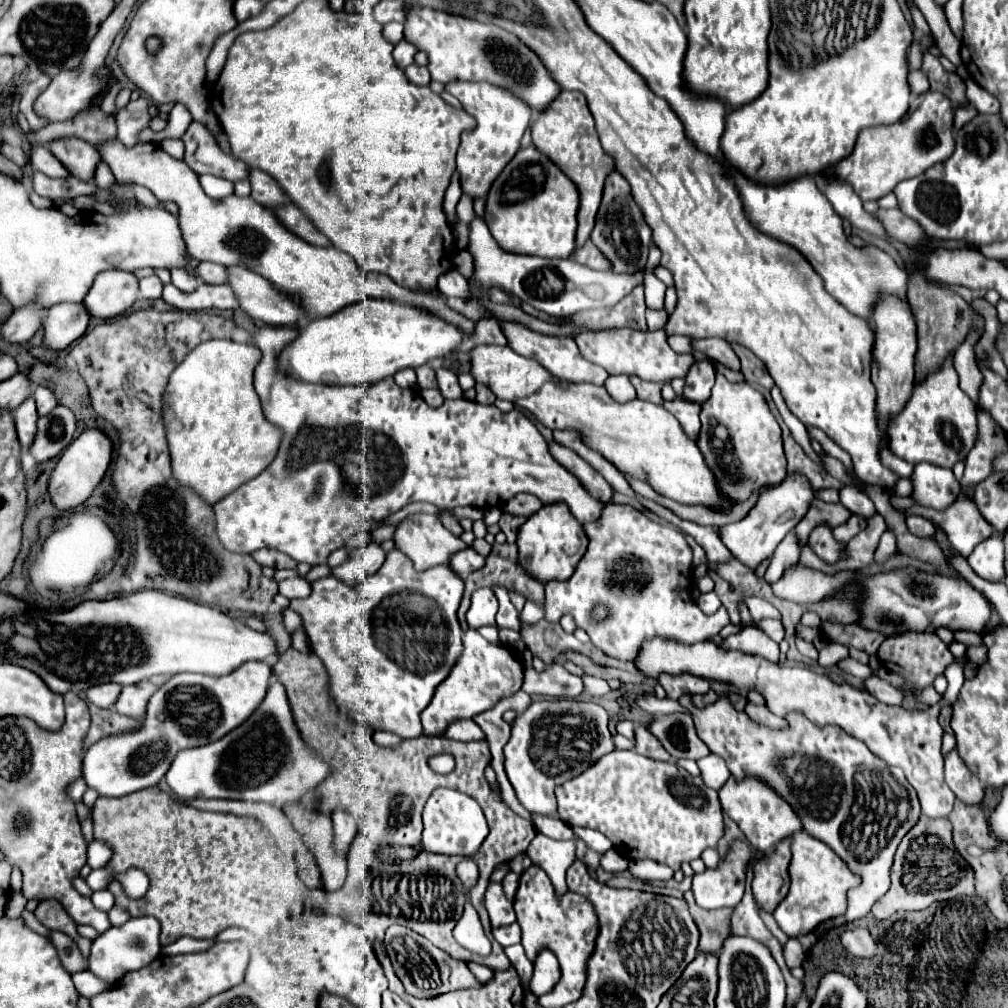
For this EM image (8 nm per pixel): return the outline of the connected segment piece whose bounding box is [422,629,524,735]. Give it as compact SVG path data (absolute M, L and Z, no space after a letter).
M468 629L462 635L464 653L446 677L442 685L438 685L432 703L422 711L422 725L426 735L440 735L452 721L456 719L472 719L478 713L492 709L500 699L514 695L524 681L524 665L516 657L516 651L508 645L486 643L486 639Z

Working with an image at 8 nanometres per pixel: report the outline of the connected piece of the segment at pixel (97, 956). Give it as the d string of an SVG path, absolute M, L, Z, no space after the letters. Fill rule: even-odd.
M132 917L120 927L110 927L98 939L92 941L88 969L112 985L118 979L122 979L126 973L142 969L144 965L152 963L158 957L160 953L158 937L160 937L160 925L158 919L154 917Z

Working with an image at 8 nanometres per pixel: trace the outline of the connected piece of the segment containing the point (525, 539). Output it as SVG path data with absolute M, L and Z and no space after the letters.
M552 503L538 509L538 513L530 515L530 519L518 529L518 549L520 549L520 565L540 581L566 581L578 561L582 559L588 547L588 537L582 529L582 523L570 513L566 503Z

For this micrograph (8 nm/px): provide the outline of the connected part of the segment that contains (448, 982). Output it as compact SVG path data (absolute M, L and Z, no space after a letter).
M394 925L386 931L386 951L392 957L394 963L394 971L398 975L398 979L402 981L404 989L414 995L414 997L434 997L438 993L446 993L446 991L454 991L454 989L472 989L472 987L480 987L480 983L476 981L476 977L470 973L470 969L466 967L464 961L454 959L454 957L430 957L428 951L424 951L422 947L412 947L408 945L408 929Z

